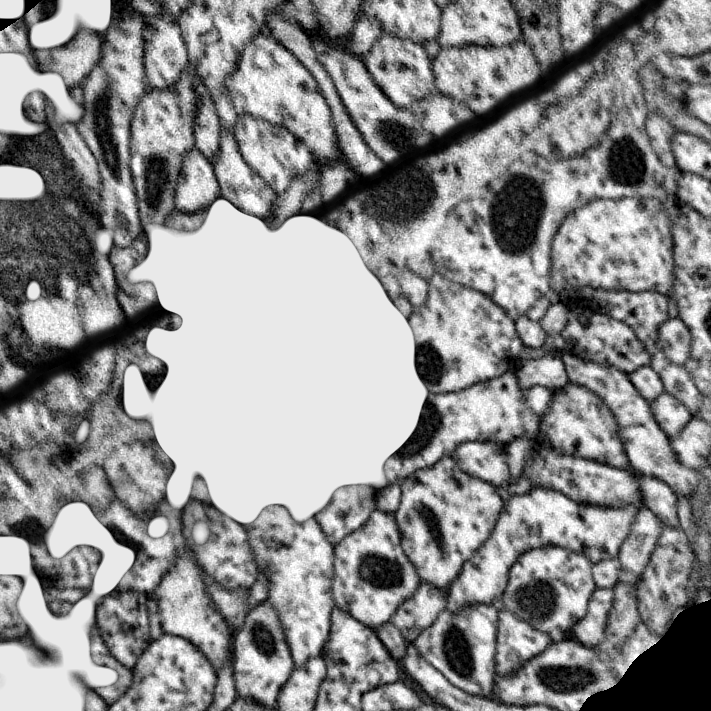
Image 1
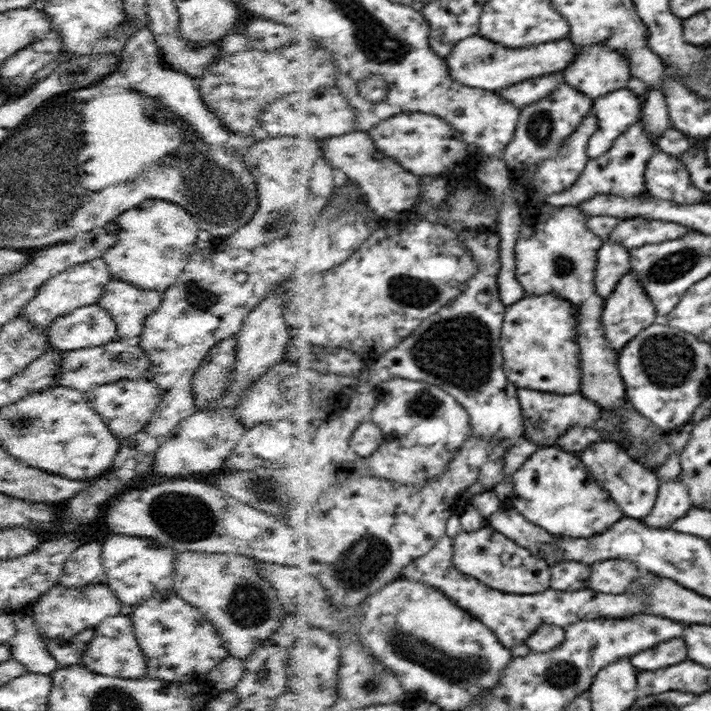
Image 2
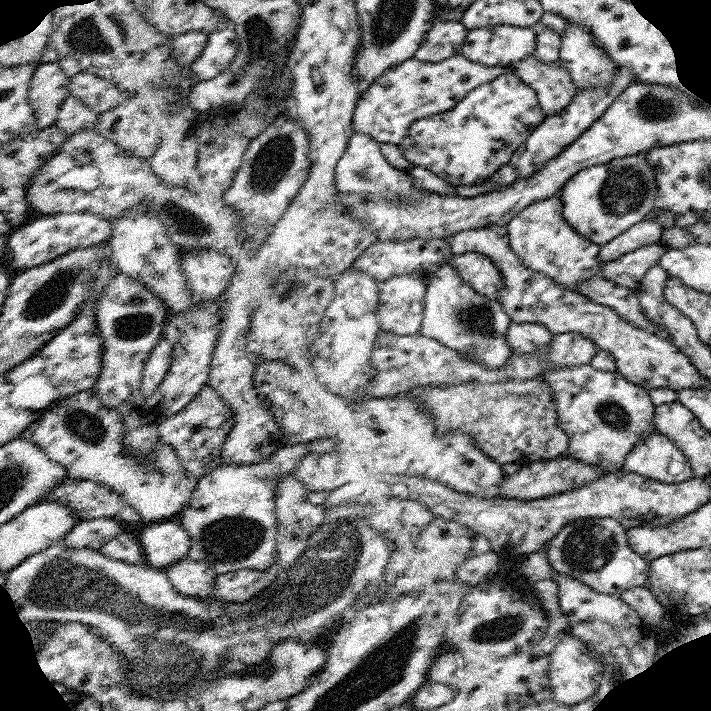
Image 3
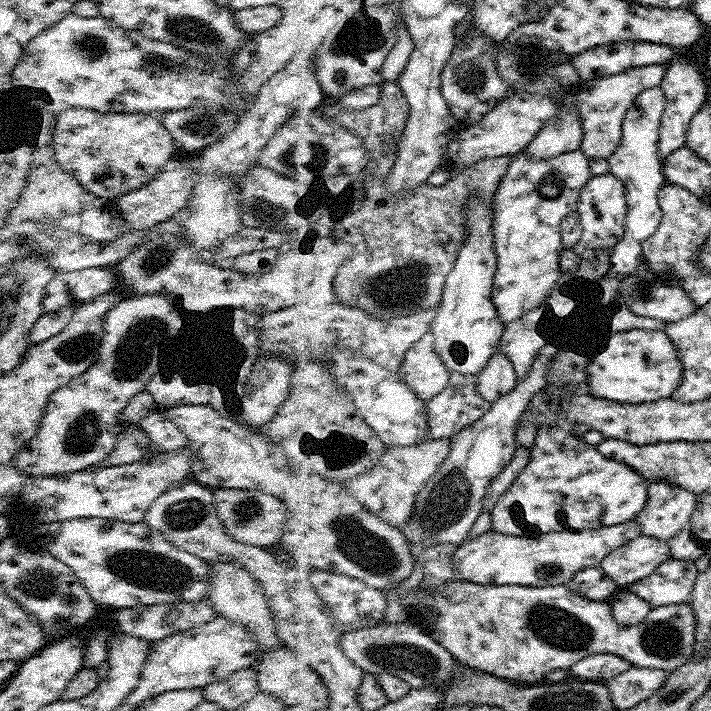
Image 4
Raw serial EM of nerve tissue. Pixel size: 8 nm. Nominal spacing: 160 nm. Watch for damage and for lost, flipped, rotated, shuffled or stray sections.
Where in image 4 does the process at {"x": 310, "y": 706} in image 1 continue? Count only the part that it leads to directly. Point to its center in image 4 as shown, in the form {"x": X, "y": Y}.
{"x": 636, "y": 164}

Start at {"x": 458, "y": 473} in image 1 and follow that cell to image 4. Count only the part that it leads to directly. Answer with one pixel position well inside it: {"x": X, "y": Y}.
{"x": 498, "y": 378}

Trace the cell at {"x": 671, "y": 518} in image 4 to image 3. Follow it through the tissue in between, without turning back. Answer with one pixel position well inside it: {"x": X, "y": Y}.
{"x": 554, "y": 88}

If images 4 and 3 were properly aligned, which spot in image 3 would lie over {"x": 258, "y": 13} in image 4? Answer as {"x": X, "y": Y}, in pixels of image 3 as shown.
{"x": 443, "y": 700}

